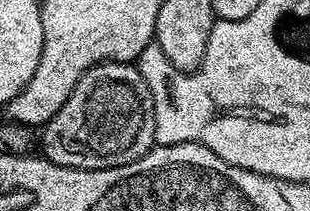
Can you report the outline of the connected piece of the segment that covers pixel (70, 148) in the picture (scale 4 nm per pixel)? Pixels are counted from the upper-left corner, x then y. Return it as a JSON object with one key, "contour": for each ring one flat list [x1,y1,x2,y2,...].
{"contour":[[99,62,77,80,69,100,61,104,61,112,47,121,41,130,41,150,49,161,58,166,78,170,108,170,124,166,151,151,155,141,155,105,149,84,141,76,138,65,125,62]]}

